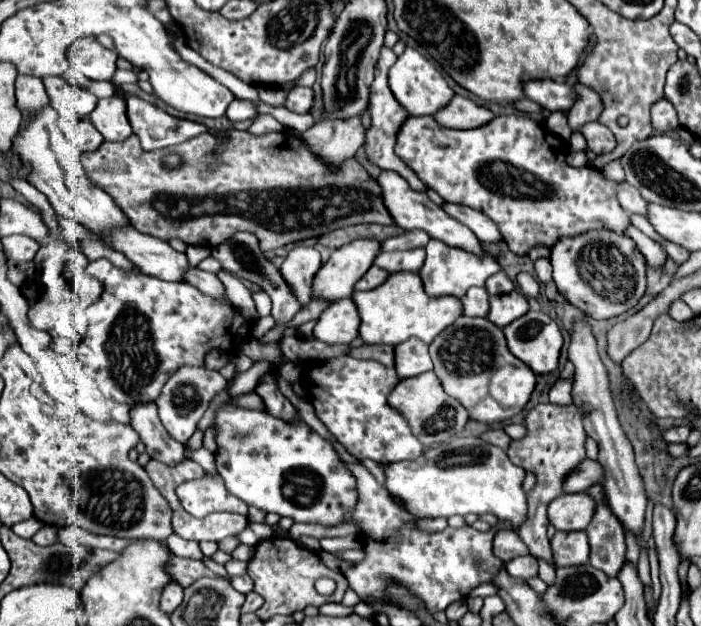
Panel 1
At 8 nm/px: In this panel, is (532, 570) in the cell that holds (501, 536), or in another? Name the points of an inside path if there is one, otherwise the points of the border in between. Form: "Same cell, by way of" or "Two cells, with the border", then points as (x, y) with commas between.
Two cells, with the border (505, 564), (508, 561), (514, 559), (514, 557), (529, 554)

